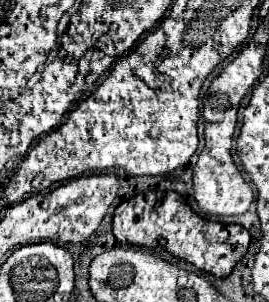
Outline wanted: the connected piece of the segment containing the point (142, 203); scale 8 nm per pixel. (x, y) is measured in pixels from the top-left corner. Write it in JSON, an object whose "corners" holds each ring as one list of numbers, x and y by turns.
{"corners":[[143,192,121,202,113,214,113,236,143,248,163,248,179,260,217,278,227,278,249,248,249,232,237,224,207,222,197,216,175,192]]}

